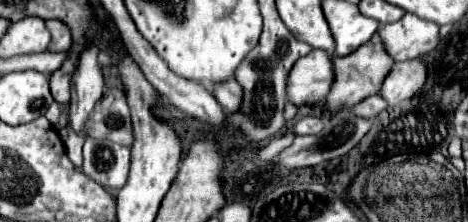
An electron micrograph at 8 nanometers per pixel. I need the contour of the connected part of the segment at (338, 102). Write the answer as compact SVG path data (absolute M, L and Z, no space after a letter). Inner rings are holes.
M375 33L369 43L361 45L357 51L353 51L347 57L333 57L333 67L335 67L335 85L331 87L331 93L327 97L327 109L329 111L341 111L341 109L351 109L357 103L361 103L365 97L379 93L381 83L385 75L393 67L393 59L387 55L383 47L383 39Z

